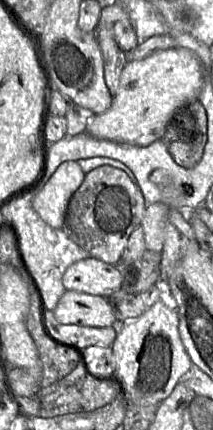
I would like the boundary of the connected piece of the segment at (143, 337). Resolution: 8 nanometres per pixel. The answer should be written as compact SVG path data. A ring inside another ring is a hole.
M159 278L155 284L159 289L159 300L139 318L123 322L120 326L115 324L118 327L118 335L111 346L116 359L114 378L121 383L123 395L129 406L161 403L171 394L175 386L188 374L193 366L179 335L177 304L170 292L167 281Z

